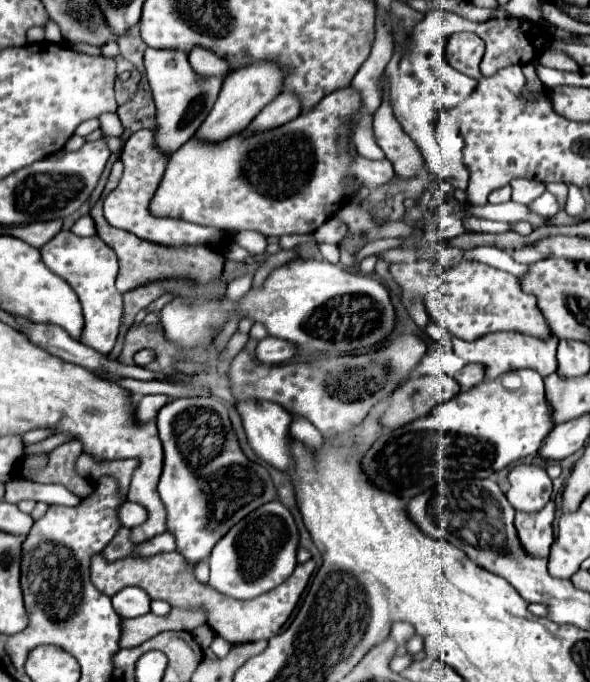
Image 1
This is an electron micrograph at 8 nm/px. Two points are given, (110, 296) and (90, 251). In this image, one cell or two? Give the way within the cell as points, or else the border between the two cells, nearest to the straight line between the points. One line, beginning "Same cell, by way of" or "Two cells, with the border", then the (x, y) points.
Same cell, by way of (93, 296)

